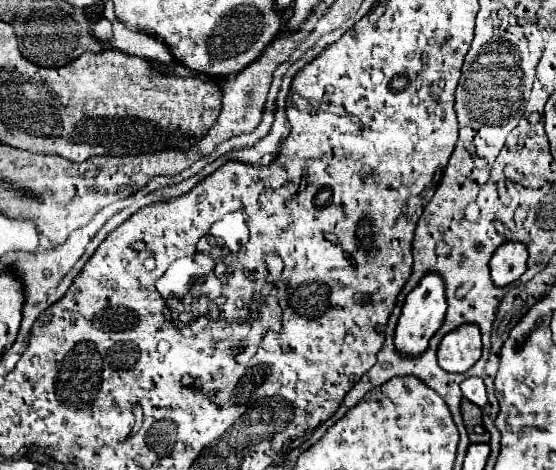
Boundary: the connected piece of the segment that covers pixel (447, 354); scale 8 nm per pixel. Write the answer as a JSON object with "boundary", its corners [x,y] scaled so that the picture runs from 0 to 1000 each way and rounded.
{"boundary":[[[858,689],[811,702],[786,745],[790,779],[804,791],[840,791],[865,762],[865,706]]]}

